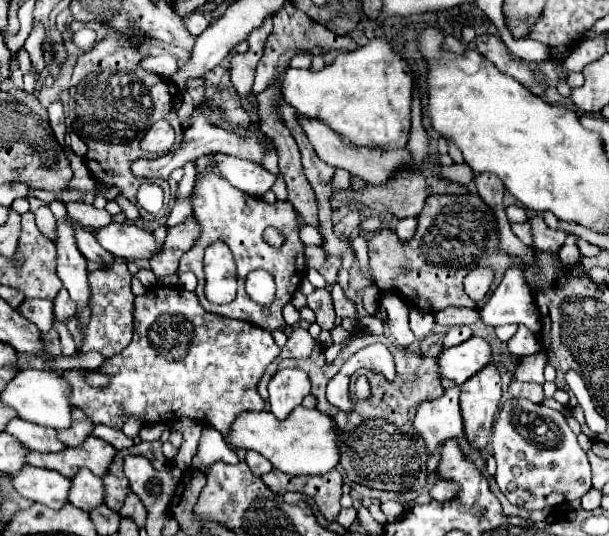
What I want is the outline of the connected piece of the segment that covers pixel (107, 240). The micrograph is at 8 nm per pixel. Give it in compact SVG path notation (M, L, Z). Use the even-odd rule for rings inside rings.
M111 223L99 229L95 237L105 251L125 261L151 259L163 251L163 243L159 243L151 231L137 225Z

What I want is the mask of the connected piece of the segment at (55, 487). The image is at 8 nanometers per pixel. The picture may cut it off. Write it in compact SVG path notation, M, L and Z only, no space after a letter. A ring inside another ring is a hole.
M27 465L21 473L11 475L11 481L23 497L35 503L43 503L51 509L61 509L67 505L71 479L63 477L61 473Z

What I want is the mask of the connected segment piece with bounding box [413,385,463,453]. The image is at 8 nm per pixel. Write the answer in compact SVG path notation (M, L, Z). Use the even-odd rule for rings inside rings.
M459 387L445 389L441 401L423 401L413 425L423 435L429 453L433 453L439 441L461 437L463 417L459 409Z

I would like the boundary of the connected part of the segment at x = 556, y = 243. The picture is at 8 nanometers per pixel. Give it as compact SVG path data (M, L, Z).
M533 215L529 219L529 223L531 223L531 229L533 229L533 237L535 237L535 245L533 245L535 249L553 251L553 253L561 249L563 241L567 237L563 231L555 231L555 229L547 227L541 215Z

